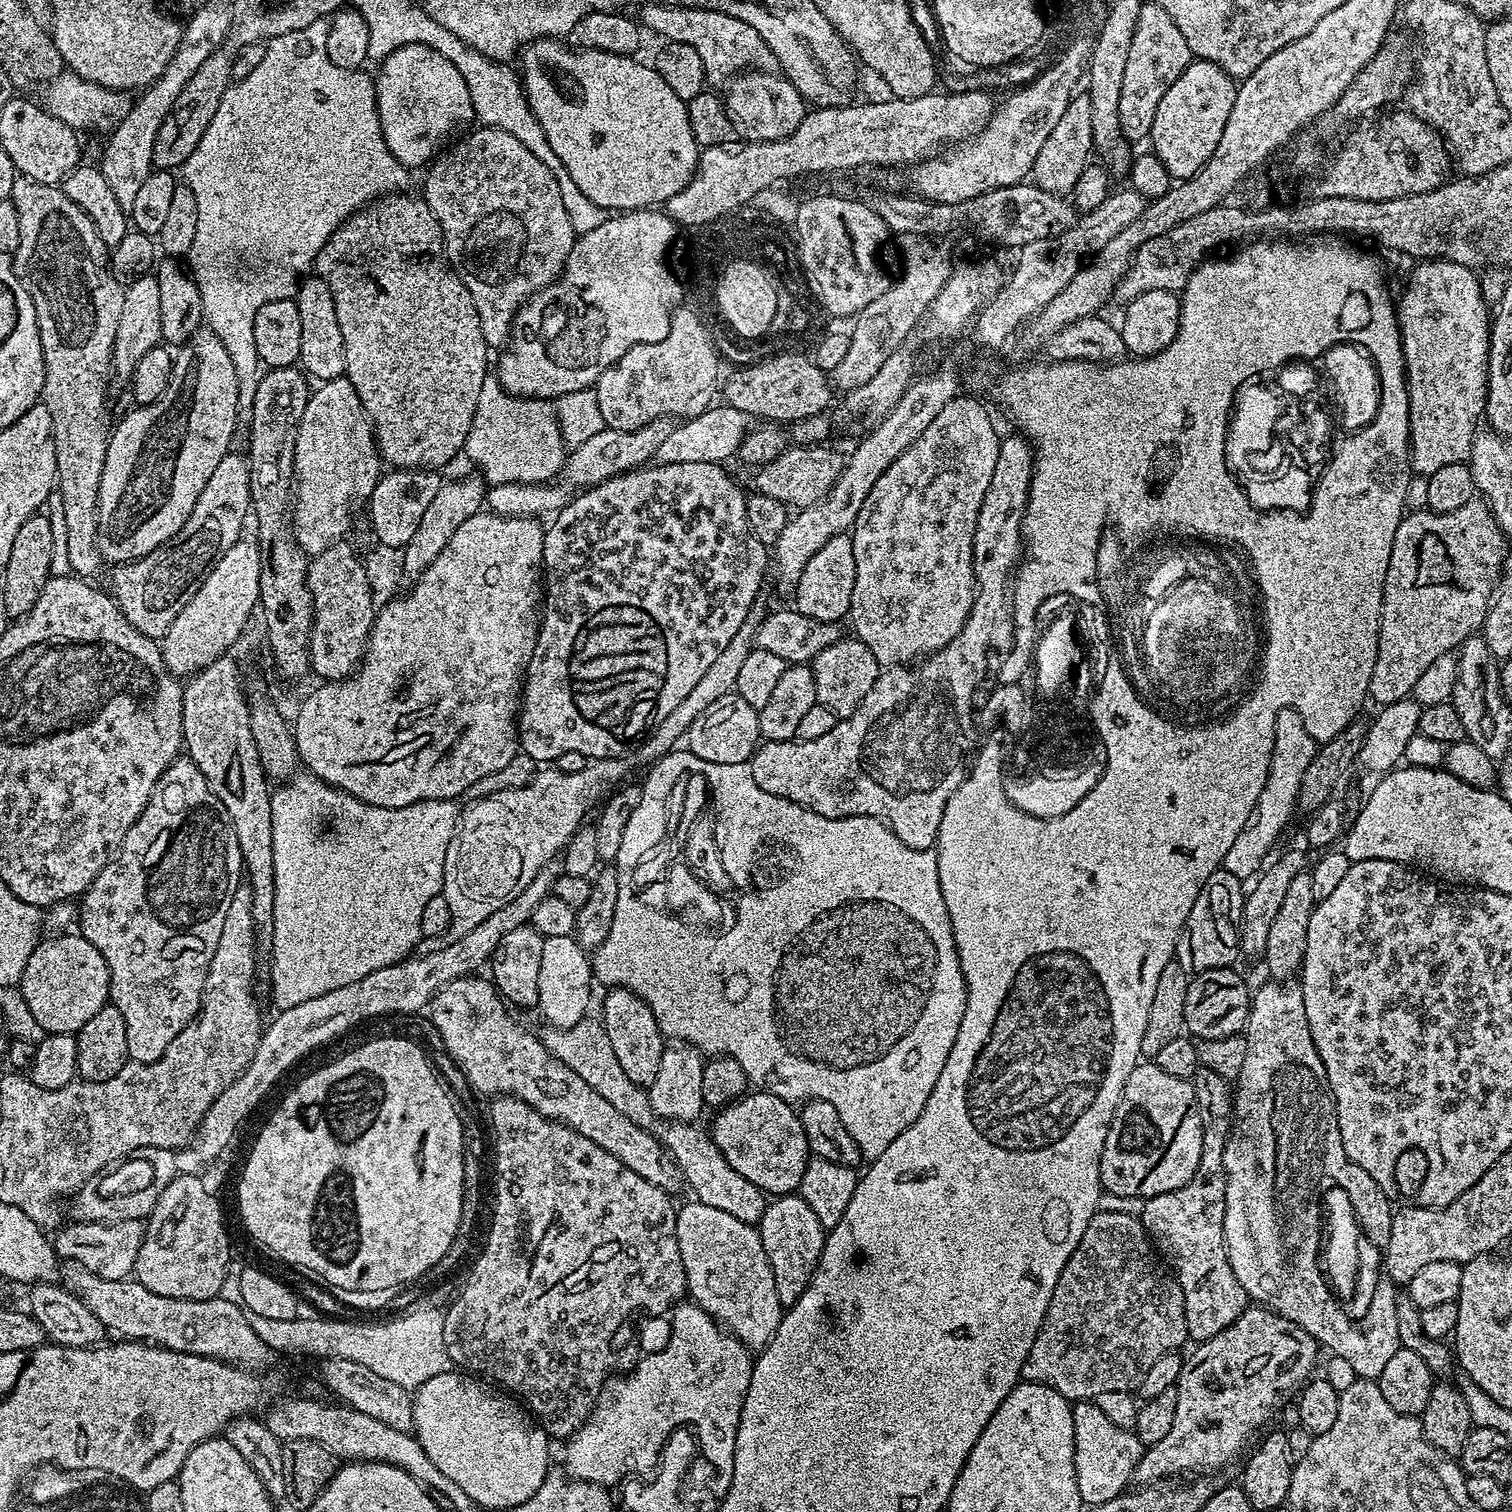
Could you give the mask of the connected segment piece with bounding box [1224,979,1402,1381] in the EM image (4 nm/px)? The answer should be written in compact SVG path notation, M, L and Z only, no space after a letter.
M1295 979L1283 982L1267 982L1260 989L1253 991L1250 996L1248 1006L1248 1026L1246 1035L1246 1062L1242 1062L1240 1077L1234 1082L1234 1099L1232 1102L1232 1129L1226 1142L1224 1151L1224 1177L1226 1178L1226 1210L1224 1211L1224 1245L1228 1251L1228 1261L1234 1270L1234 1278L1246 1290L1249 1301L1257 1305L1270 1308L1280 1316L1286 1317L1290 1322L1302 1326L1306 1334L1315 1338L1317 1345L1329 1348L1328 1352L1338 1358L1346 1358L1351 1366L1354 1366L1354 1374L1361 1380L1379 1381L1383 1368L1390 1363L1390 1358L1402 1347L1398 1334L1395 1330L1388 1332L1363 1332L1357 1321L1348 1314L1342 1307L1341 1301L1329 1284L1328 1277L1325 1276L1322 1267L1322 1201L1324 1192L1331 1187L1341 1187L1352 1196L1353 1208L1356 1211L1357 1222L1361 1233L1371 1237L1377 1242L1387 1242L1390 1238L1390 1226L1392 1225L1393 1205L1390 1206L1389 1197L1384 1196L1379 1189L1377 1182L1366 1174L1362 1167L1356 1165L1347 1157L1346 1150L1343 1149L1342 1134L1339 1133L1338 1118L1336 1117L1336 1101L1332 1098L1330 1089L1324 1092L1328 1085L1326 1070L1322 1066L1322 1058L1314 1046L1314 1038L1310 1034L1310 1026L1306 1022L1306 1002L1304 1001L1304 991L1300 988Z

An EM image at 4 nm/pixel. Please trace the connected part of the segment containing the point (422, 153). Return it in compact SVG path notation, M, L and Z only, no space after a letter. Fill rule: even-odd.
M421 44L395 48L387 58L379 61L378 68L380 73L374 76L376 113L388 149L405 168L423 169L457 135L455 132L459 128L467 129L467 124L476 120L474 106L470 102L470 90L466 90L466 81L462 79L462 74L458 74L458 66L454 66L450 58L438 54L438 50Z

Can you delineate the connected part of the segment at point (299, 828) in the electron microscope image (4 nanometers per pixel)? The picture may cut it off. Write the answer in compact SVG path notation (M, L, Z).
M307 770L297 771L291 780L281 783L280 789L272 792L272 837L274 838L274 910L272 911L272 926L270 935L272 935L272 1000L277 1005L277 1009L283 1010L290 1006L298 1006L302 1002L310 1002L310 998L318 998L318 994L330 994L330 990L338 990L342 986L350 986L350 982L358 982L358 978L366 978L366 974L370 974L374 970L382 970L391 964L398 964L405 959L415 949L416 943L421 940L420 927L422 926L422 909L426 907L426 902L430 902L430 898L441 895L444 887L444 863L446 862L446 850L450 846L450 838L452 832L456 828L456 820L460 816L460 808L456 800L423 800L417 804L410 806L402 806L401 808L383 808L382 806L370 806L366 802L362 802L358 798L354 798L350 794L346 794L340 788L330 786L325 780L319 780Z

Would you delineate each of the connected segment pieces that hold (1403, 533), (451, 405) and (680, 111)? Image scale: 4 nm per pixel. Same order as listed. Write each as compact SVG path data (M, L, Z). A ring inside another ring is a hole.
M1473 498L1453 512L1412 510L1405 515L1394 534L1390 550L1390 566L1386 570L1384 583L1378 658L1368 683L1368 696L1376 706L1411 697L1414 682L1418 682L1434 658L1449 655L1459 649L1468 636L1475 636L1483 629L1488 606L1509 555L1507 543L1509 541L1492 516L1492 511L1480 498Z
M389 194L381 196L364 205L340 221L330 234L322 250L315 258L314 272L328 283L334 296L334 314L338 314L338 327L342 329L342 346L346 350L346 370L344 375L354 386L358 398L372 422L376 434L376 447L385 465L396 470L437 470L448 464L456 455L461 455L466 438L470 434L470 422L474 422L474 410L478 410L478 394L482 391L482 382L490 375L488 355L490 349L486 338L482 338L482 326L478 322L478 310L474 306L474 298L470 298L470 290L452 271L444 258L444 239L438 226L438 218L434 218L434 210L419 195Z
M560 38L533 40L525 44L519 53L519 60L518 68L522 73L524 97L528 99L530 110L534 114L534 118L538 118L546 142L550 142L550 150L554 150L554 154L562 162L562 166L570 174L570 178L574 178L574 186L578 186L578 190L582 190L582 194L586 194L586 198L590 198L590 202L594 202L606 210L652 208L653 206L663 205L674 194L678 194L678 190L682 190L692 181L693 176L698 171L701 149L690 130L688 105L685 100L678 98L678 94L674 94L674 90L670 90L670 86L666 86L666 82L656 73L655 67L640 65L636 58L619 56L613 52L603 52L593 48L577 50Z

